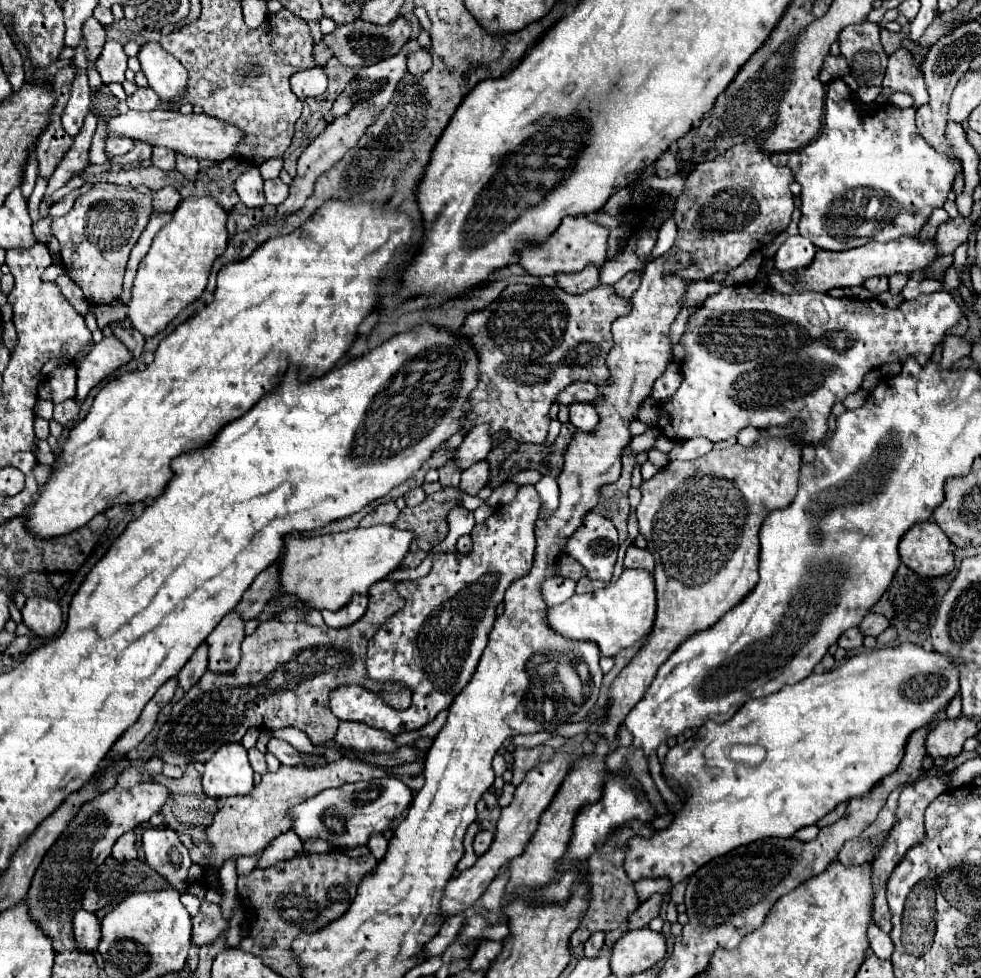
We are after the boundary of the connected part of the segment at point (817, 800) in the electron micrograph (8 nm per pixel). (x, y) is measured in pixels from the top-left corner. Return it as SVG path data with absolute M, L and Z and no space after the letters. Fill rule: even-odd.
M902 643L898 647L884 647L884 649L876 649L870 653L860 653L850 657L842 667L826 671L826 673L812 673L806 679L794 683L794 685L784 685L780 691L760 697L760 699L750 699L744 703L744 707L730 719L724 723L716 723L716 721L706 721L698 735L682 745L676 745L668 751L664 767L662 767L662 775L670 781L670 783L678 783L688 791L688 801L684 805L684 809L674 817L674 823L668 829L656 831L652 839L642 839L642 837L634 837L628 843L628 851L626 851L626 873L630 871L630 879L638 881L642 877L668 877L672 883L682 881L684 877L690 877L698 867L706 865L710 859L726 855L728 851L758 841L758 839L766 839L766 837L792 837L798 829L806 827L806 825L814 825L816 821L820 821L826 813L834 811L836 805L850 801L854 797L864 797L872 791L872 787L882 781L886 775L894 773L898 763L904 757L904 747L908 737L922 729L922 727L930 727L932 723L936 723L940 719L940 715L946 711L948 703L954 699L954 695L960 691L960 663L950 659L948 655L942 655L938 651L926 651L920 645L914 643ZM736 743L744 743L744 745L760 745L766 749L766 757L760 765L750 767L744 763L736 763L730 759L730 747Z

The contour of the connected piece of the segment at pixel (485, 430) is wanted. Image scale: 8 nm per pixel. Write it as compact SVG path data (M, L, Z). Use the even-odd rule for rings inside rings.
M486 423L476 425L462 441L462 445L458 447L456 453L456 461L460 469L470 467L476 461L482 461L488 457L488 453L492 451L492 435L490 435L490 427L486 427Z

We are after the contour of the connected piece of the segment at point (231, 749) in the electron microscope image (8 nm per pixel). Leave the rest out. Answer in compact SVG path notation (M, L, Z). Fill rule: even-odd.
M240 743L222 745L212 759L204 763L202 789L212 799L250 795L254 789L254 771L248 763L246 749Z

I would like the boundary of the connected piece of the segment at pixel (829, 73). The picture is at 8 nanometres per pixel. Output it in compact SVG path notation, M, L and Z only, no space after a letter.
M828 55L828 57L824 59L822 71L820 71L820 81L822 81L824 85L828 85L830 81L844 77L848 71L850 71L850 67L848 67L848 63L846 63L846 59L844 59L842 55L838 55L838 57Z

